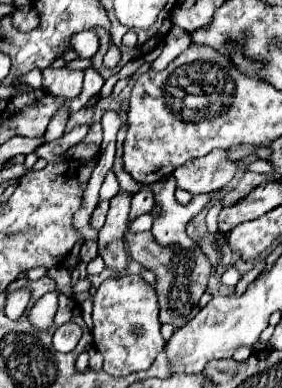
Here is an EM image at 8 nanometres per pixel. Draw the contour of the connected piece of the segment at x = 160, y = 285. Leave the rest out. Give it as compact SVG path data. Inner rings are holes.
M127 232L127 240L129 240L131 258L155 274L153 288L159 300L159 322L171 324L175 328L185 326L199 312L199 300L207 290L207 282L213 270L209 258L203 254L201 248L185 250L181 246L159 246L153 240L151 232L143 232L143 234ZM173 288L175 288L175 294L171 294Z

